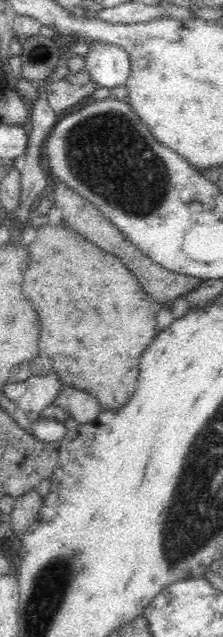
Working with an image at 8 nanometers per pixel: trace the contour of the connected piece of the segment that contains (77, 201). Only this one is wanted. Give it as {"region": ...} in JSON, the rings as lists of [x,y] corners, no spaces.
{"region":[[[58,180],[55,186],[53,186],[53,190],[50,187],[48,192],[53,197],[53,206],[61,210],[62,216],[66,218],[66,223],[71,224],[73,230],[81,232],[89,242],[93,242],[99,248],[107,250],[110,256],[119,257],[125,267],[137,279],[142,289],[154,301],[161,305],[169,306],[177,296],[187,294],[189,290],[193,290],[195,286],[201,284],[202,279],[200,277],[192,277],[167,270],[160,264],[153,262],[145,254],[142,254],[129,238],[107,219],[95,205],[87,201],[80,194],[77,194],[72,188],[65,185],[64,182]]]}

